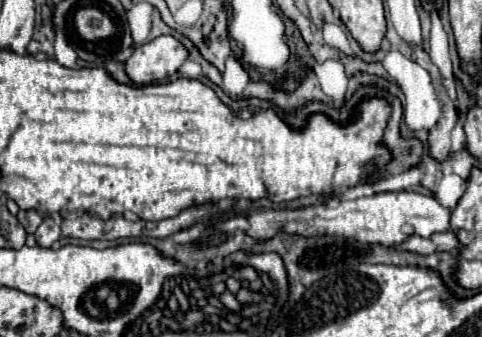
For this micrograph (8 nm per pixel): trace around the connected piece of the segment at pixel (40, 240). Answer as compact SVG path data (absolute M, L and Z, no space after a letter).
M48 217L48 219L44 219L42 225L36 229L34 237L36 237L36 243L38 243L40 247L50 247L54 241L60 239L60 225L58 225L52 217Z

